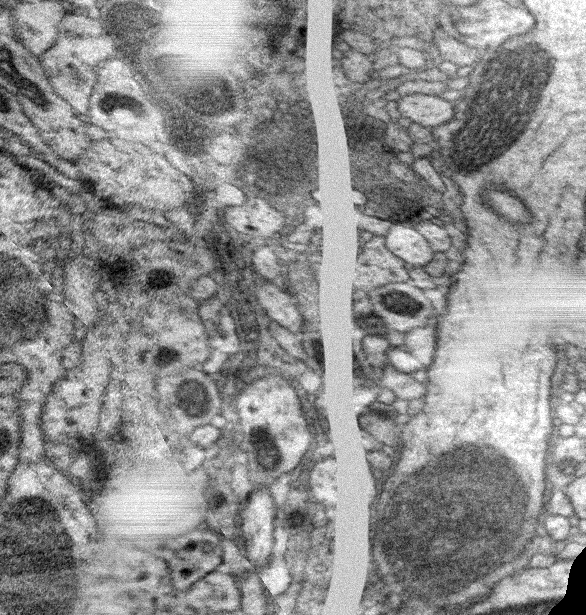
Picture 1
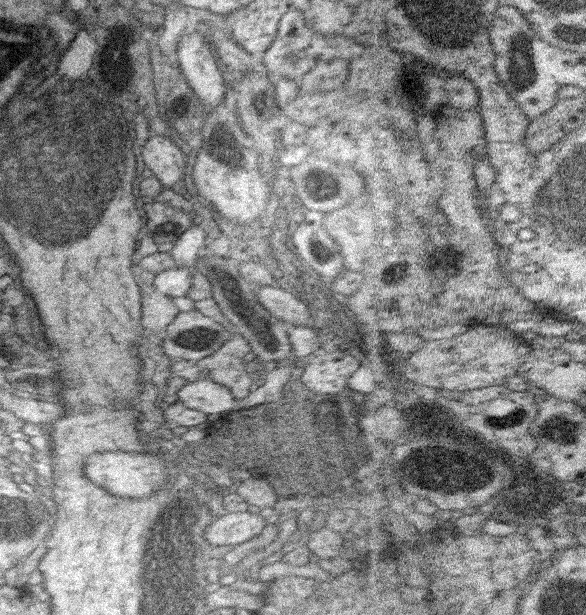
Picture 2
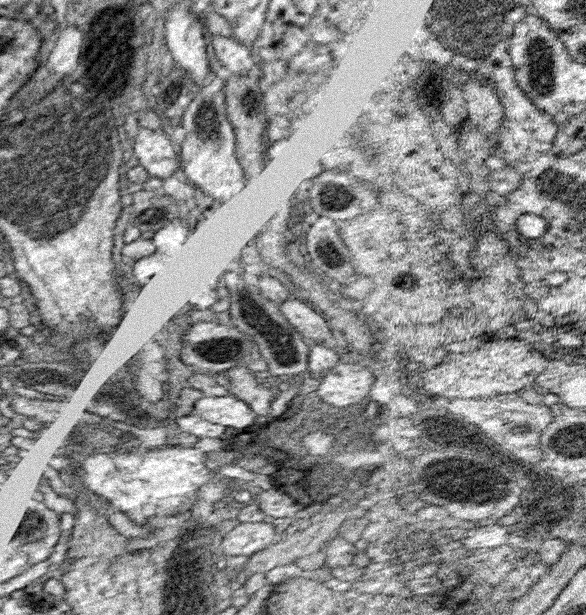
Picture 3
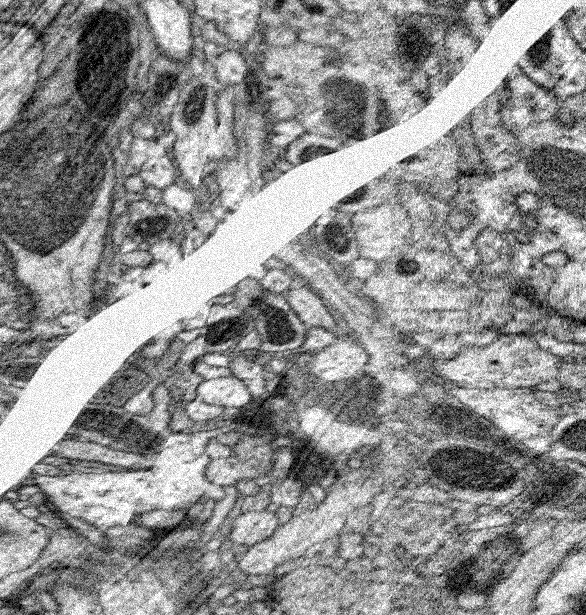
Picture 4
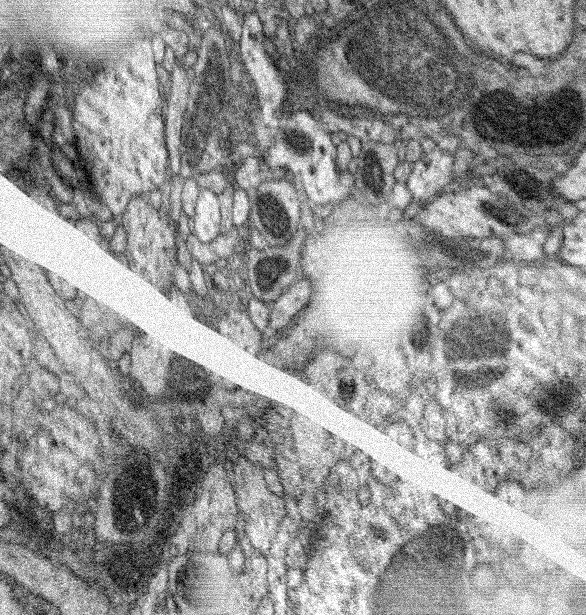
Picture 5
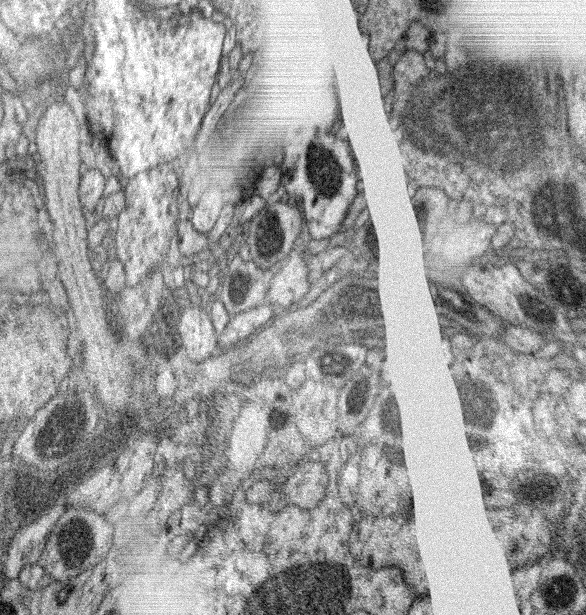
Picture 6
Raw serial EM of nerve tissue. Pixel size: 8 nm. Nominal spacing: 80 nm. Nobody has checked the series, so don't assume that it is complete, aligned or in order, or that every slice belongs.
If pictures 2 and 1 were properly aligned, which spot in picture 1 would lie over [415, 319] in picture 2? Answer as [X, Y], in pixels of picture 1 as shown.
[159, 232]

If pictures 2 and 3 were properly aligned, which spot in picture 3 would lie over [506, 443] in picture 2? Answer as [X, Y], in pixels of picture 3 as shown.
[521, 454]

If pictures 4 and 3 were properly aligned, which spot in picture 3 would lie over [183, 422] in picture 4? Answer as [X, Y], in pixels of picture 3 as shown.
[181, 436]

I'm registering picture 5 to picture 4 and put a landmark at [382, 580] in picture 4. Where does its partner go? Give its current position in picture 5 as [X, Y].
[13, 415]

